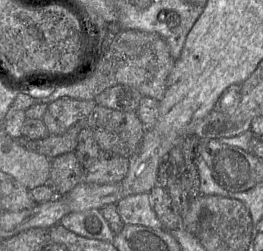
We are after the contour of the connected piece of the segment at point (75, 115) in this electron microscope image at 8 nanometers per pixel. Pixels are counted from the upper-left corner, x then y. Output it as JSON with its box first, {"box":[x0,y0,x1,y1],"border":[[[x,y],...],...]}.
{"box":[43,97,96,135],"border":[[[62,97],[48,104],[43,122],[50,135],[61,135],[80,121],[84,121],[96,106],[94,100]]]}

